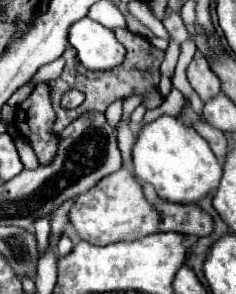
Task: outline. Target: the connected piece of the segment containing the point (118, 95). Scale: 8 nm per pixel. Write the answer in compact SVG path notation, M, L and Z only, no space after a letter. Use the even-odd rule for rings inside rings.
M123 30L121 34L121 44L125 46L127 50L127 56L123 60L123 64L119 64L117 68L113 70L107 70L107 72L91 72L87 70L83 64L79 64L77 60L77 54L75 54L75 48L69 44L67 50L63 52L63 58L65 58L65 68L63 68L63 74L57 78L57 80L49 80L49 92L51 92L51 100L53 100L53 108L55 108L55 114L57 114L57 120L53 124L53 132L59 134L71 120L79 118L81 114L85 112L91 112L91 110L97 110L97 112L105 112L107 106L115 100L121 100L121 98L129 98L133 94L141 94L143 96L143 104L147 108L157 108L161 102L163 102L163 96L157 92L157 84L159 84L159 66L163 62L163 56L165 52L161 50L155 50L149 40L145 40L143 36L137 36L129 30ZM69 88L77 88L85 94L85 102L75 108L75 110L63 110L59 106L59 100L61 100L61 94Z

